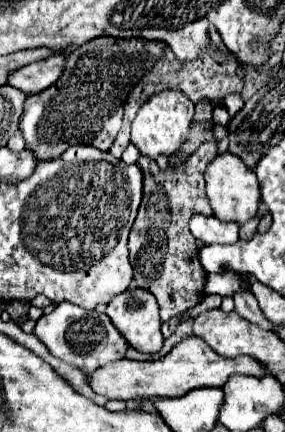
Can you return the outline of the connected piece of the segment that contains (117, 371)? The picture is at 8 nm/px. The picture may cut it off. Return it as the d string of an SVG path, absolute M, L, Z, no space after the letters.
M196 335L184 337L178 345L172 347L172 351L160 359L154 361L134 361L134 359L122 359L112 365L104 365L104 369L98 369L96 373L88 375L88 381L92 389L98 395L104 395L106 399L140 399L140 397L182 397L184 393L200 387L222 387L230 379L230 375L242 373L242 375L254 375L262 377L268 373L268 369L244 355L238 359L222 357L212 347L204 343L204 339Z

